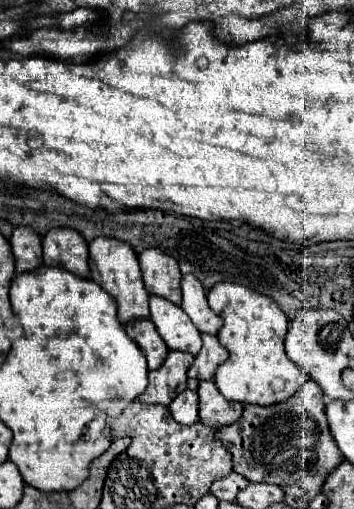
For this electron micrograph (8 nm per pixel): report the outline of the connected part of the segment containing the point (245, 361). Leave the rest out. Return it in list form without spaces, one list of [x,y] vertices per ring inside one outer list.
[[[217,284],[217,288],[209,290],[207,298],[211,310],[223,320],[217,338],[229,352],[229,360],[221,364],[215,374],[215,386],[219,392],[227,400],[257,406],[271,406],[291,398],[307,376],[283,350],[289,322],[275,300],[239,284]]]

